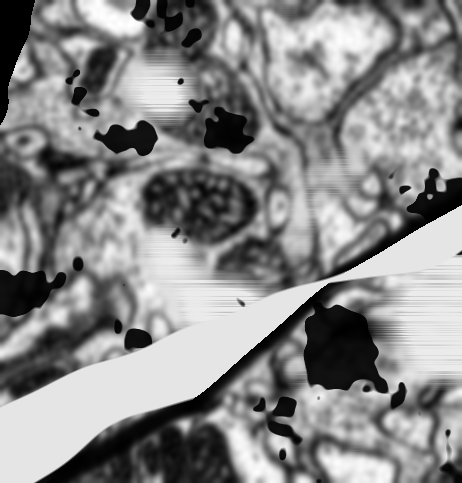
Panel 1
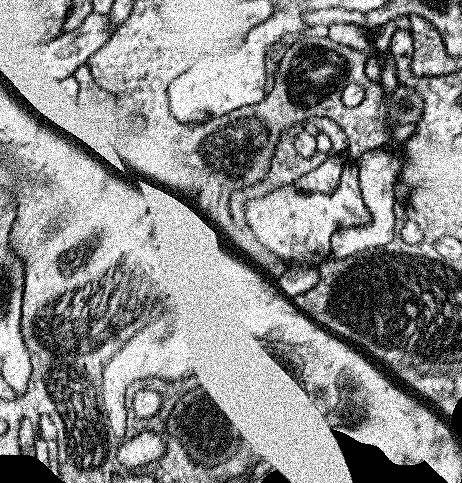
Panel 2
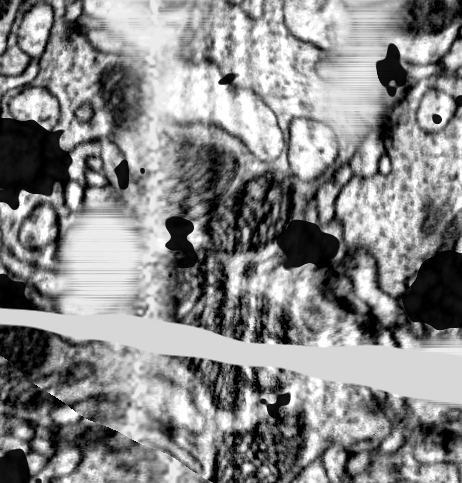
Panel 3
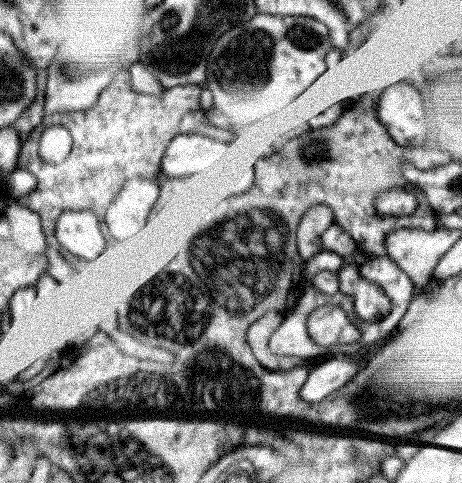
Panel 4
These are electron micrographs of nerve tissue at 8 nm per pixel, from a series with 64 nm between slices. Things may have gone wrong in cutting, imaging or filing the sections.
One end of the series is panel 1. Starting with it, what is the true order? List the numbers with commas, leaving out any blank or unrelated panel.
1, 4, 3, 2

